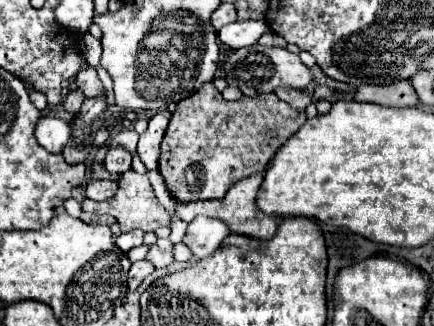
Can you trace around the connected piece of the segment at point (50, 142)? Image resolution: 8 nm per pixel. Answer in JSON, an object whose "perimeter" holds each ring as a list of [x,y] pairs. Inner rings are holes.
{"perimeter":[[[43,116],[35,128],[37,142],[51,154],[63,154],[63,148],[71,140],[71,126],[65,120]]]}

